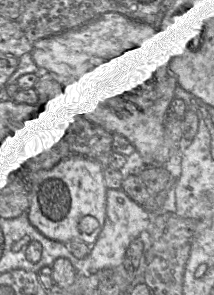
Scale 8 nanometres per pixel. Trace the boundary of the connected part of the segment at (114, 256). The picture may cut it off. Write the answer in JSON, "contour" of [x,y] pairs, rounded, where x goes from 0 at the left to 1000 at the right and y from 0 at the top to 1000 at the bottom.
{"contour":[[[495,637],[495,732],[481,776],[411,868],[364,878],[332,864],[327,888],[360,925],[393,936],[477,915],[537,915],[570,898],[617,817],[650,803],[659,786],[696,783],[710,749],[715,729],[626,681],[575,641]]]}

